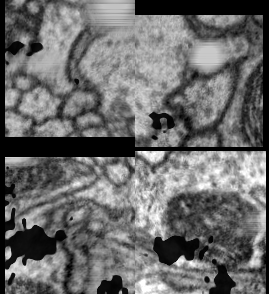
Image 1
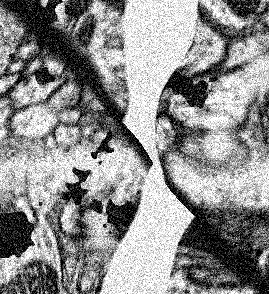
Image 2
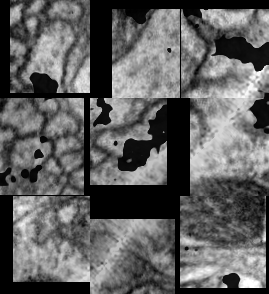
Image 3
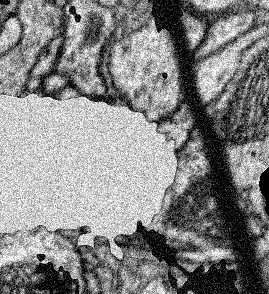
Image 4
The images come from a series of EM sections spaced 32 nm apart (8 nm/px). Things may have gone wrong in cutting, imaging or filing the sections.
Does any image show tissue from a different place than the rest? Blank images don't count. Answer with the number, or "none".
none

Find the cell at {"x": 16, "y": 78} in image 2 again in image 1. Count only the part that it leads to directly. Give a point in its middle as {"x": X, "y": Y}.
{"x": 10, "y": 99}

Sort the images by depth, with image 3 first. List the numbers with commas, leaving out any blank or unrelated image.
3, 1, 4, 2

